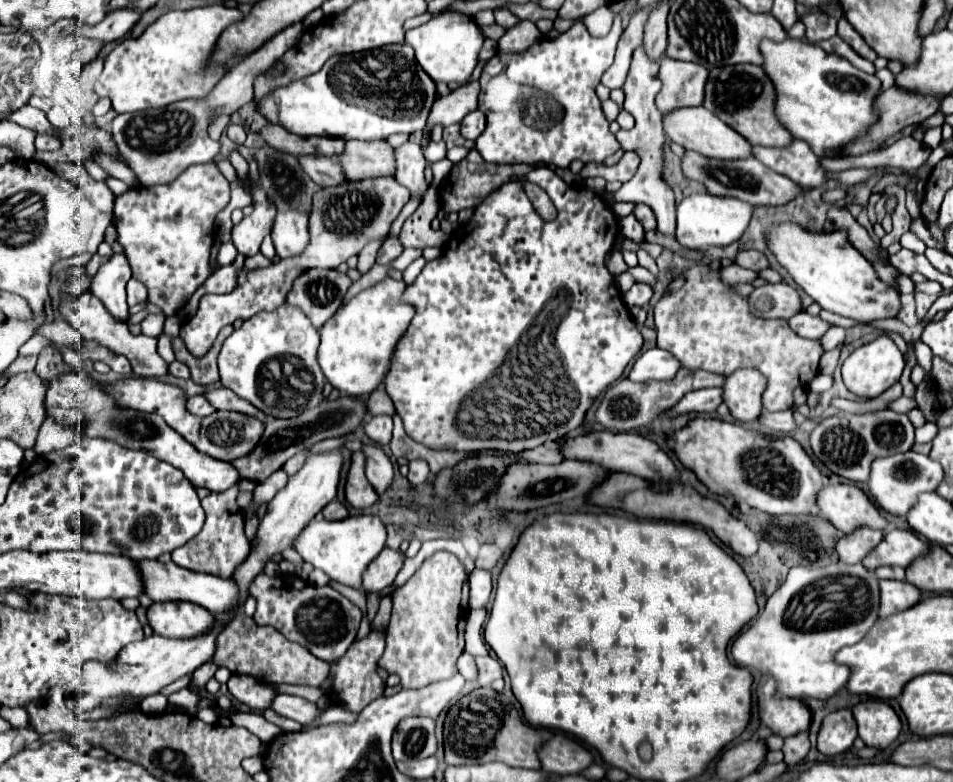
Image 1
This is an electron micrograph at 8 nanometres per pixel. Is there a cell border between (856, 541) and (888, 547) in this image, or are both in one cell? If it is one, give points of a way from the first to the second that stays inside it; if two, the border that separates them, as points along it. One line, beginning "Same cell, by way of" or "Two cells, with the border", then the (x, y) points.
Two cells, with the border (862, 563), (863, 558), (870, 554), (871, 550), (874, 550), (875, 546), (883, 540), (886, 531)

